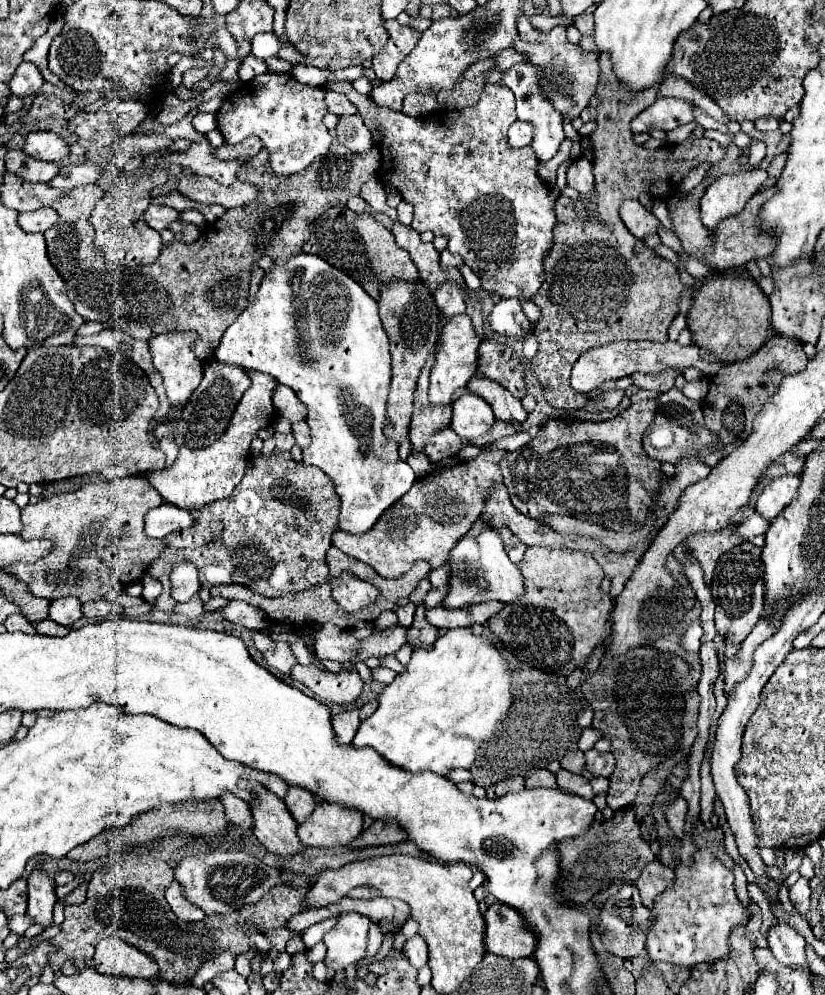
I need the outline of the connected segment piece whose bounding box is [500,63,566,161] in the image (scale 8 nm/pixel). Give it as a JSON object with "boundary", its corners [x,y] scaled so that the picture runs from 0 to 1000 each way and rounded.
{"boundary":[[[628,63],[621,69],[611,71],[611,77],[606,83],[611,83],[613,87],[618,87],[625,95],[625,106],[628,106],[628,120],[630,122],[642,122],[650,128],[647,140],[645,140],[645,148],[652,156],[652,160],[662,162],[669,160],[676,154],[679,144],[684,142],[684,130],[681,130],[681,116],[672,110],[672,106],[662,99],[657,87],[655,87],[655,73],[657,69],[645,65],[645,63]]]}

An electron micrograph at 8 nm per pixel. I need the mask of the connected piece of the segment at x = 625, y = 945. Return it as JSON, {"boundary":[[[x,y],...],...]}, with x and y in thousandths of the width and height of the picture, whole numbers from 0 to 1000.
{"boundary":[[[756,889],[747,899],[742,899],[730,918],[727,918],[727,938],[730,938],[730,948],[732,952],[754,962],[754,964],[764,964],[764,962],[771,962],[778,954],[781,954],[781,948],[783,948],[783,936],[788,932],[788,914],[778,910],[776,906],[776,899],[773,899],[773,893],[771,889]]]}

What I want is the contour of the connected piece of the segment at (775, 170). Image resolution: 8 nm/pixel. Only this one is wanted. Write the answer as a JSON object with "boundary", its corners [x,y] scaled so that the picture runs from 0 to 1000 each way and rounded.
{"boundary":[[[945,154],[945,156],[941,156],[941,158],[933,162],[933,166],[931,166],[931,170],[928,170],[928,172],[931,172],[931,180],[928,180],[928,184],[924,186],[924,190],[941,186],[941,182],[943,182],[945,176],[948,176],[950,166],[953,166],[953,154]]]}

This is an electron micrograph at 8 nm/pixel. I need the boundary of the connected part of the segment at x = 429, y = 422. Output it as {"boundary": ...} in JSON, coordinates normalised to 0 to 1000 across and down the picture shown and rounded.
{"boundary":[[[526,353],[521,355],[516,367],[512,369],[512,377],[507,381],[504,393],[502,393],[502,415],[499,415],[499,427],[497,427],[497,445],[499,455],[512,455],[519,441],[533,433],[541,431],[548,423],[548,409],[545,407],[524,407],[519,403],[519,375],[526,365]]]}

